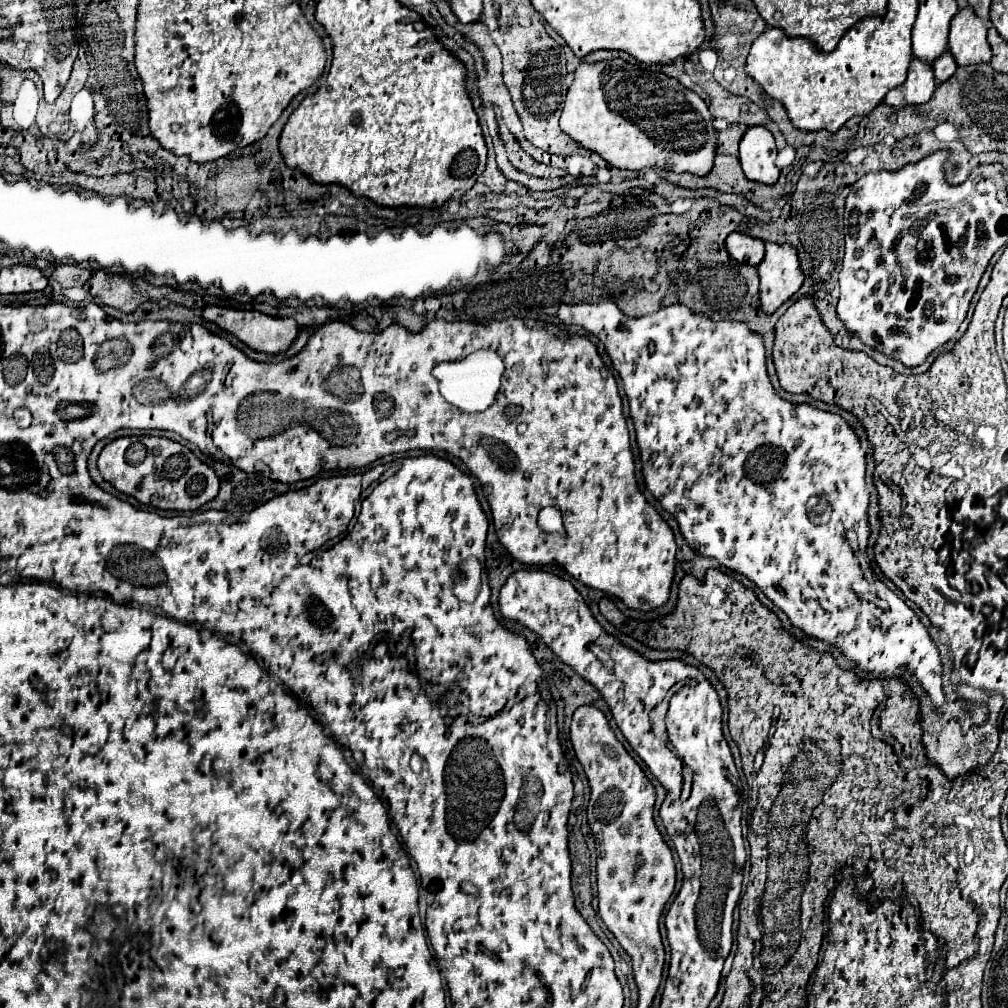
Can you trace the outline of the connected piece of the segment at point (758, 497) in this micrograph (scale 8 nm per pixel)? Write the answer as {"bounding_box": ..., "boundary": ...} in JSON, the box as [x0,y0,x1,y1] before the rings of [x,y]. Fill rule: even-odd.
{"bounding_box":[557,302,943,702],"boundary":[[[601,302],[601,304],[576,304],[569,305],[561,303],[558,308],[557,317],[564,324],[579,324],[587,332],[595,334],[603,344],[605,350],[613,362],[613,368],[619,372],[623,380],[623,390],[629,400],[629,414],[635,424],[635,434],[637,434],[637,444],[641,450],[641,464],[643,464],[643,478],[647,490],[657,496],[657,500],[663,504],[667,512],[675,516],[679,522],[681,534],[689,544],[697,544],[697,552],[703,556],[717,558],[725,568],[731,568],[743,576],[747,576],[751,582],[755,582],[765,596],[779,606],[789,620],[793,622],[795,628],[801,628],[807,636],[819,638],[823,642],[829,642],[837,646],[845,656],[853,658],[859,668],[873,672],[875,676],[891,676],[897,668],[907,666],[915,672],[917,680],[925,688],[925,692],[931,696],[933,702],[943,702],[943,688],[941,688],[941,658],[937,652],[935,642],[931,640],[927,628],[919,622],[917,614],[895,594],[889,590],[885,582],[881,582],[873,568],[871,560],[867,556],[867,540],[869,540],[869,520],[867,520],[867,506],[869,506],[869,488],[865,484],[865,448],[861,446],[857,434],[853,428],[839,416],[831,412],[817,410],[809,404],[793,406],[785,400],[781,400],[767,376],[765,368],[765,348],[763,348],[763,338],[759,334],[753,334],[747,324],[735,322],[735,320],[719,320],[713,322],[707,316],[695,314],[685,306],[669,306],[661,308],[653,314],[641,316],[641,318],[629,318],[619,312],[619,308],[613,302]],[[823,490],[831,502],[831,520],[827,524],[815,526],[807,518],[807,500]]]}

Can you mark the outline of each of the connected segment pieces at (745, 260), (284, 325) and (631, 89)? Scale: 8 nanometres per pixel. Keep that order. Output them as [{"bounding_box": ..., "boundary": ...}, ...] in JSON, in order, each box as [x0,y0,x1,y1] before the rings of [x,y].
[{"bounding_box":[725,232,765,266],"boundary":[[[741,232],[729,234],[725,240],[725,248],[733,260],[741,264],[749,264],[749,266],[757,266],[765,254],[765,244],[761,240]]]},{"bounding_box":[203,308,299,354],"boundary":[[[203,308],[203,318],[207,322],[217,324],[225,332],[237,336],[243,344],[253,348],[255,352],[265,354],[281,354],[285,352],[299,334],[299,324],[295,318],[273,318],[255,310],[233,310],[233,308]]]},{"bounding_box":[561,58,717,176],"boundary":[[[619,58],[597,64],[581,64],[577,68],[575,80],[565,98],[561,128],[575,142],[605,158],[611,166],[637,172],[643,168],[667,168],[677,174],[689,172],[695,176],[707,176],[713,168],[717,150],[717,130],[713,126],[713,114],[701,96],[685,88],[675,78],[669,78],[657,70],[631,66]]]}]

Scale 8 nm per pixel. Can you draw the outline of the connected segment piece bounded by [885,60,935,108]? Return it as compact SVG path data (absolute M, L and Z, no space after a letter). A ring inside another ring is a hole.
M913 60L907 82L887 92L885 102L895 108L925 104L933 96L933 92L935 92L935 78L931 76L931 64L919 64L919 60Z

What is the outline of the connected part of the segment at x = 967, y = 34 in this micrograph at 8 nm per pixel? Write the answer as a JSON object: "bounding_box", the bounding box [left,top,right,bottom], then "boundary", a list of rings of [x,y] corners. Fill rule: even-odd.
{"bounding_box":[949,8,991,66],"boundary":[[[963,8],[953,16],[949,30],[949,50],[957,66],[991,62],[987,26],[975,16],[975,12],[971,12],[971,8]]]}

